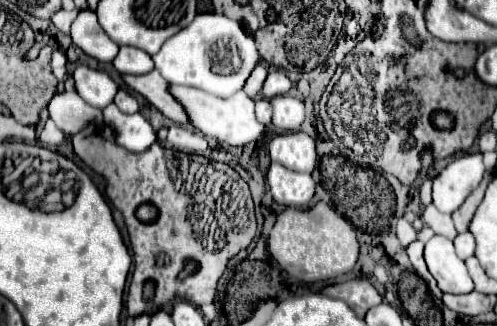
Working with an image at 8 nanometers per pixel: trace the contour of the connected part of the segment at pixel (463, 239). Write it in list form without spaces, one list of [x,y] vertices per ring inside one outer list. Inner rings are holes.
[[[463,232],[463,234],[457,234],[455,238],[455,250],[457,250],[457,256],[461,260],[467,260],[469,256],[475,254],[475,238],[471,232]]]

